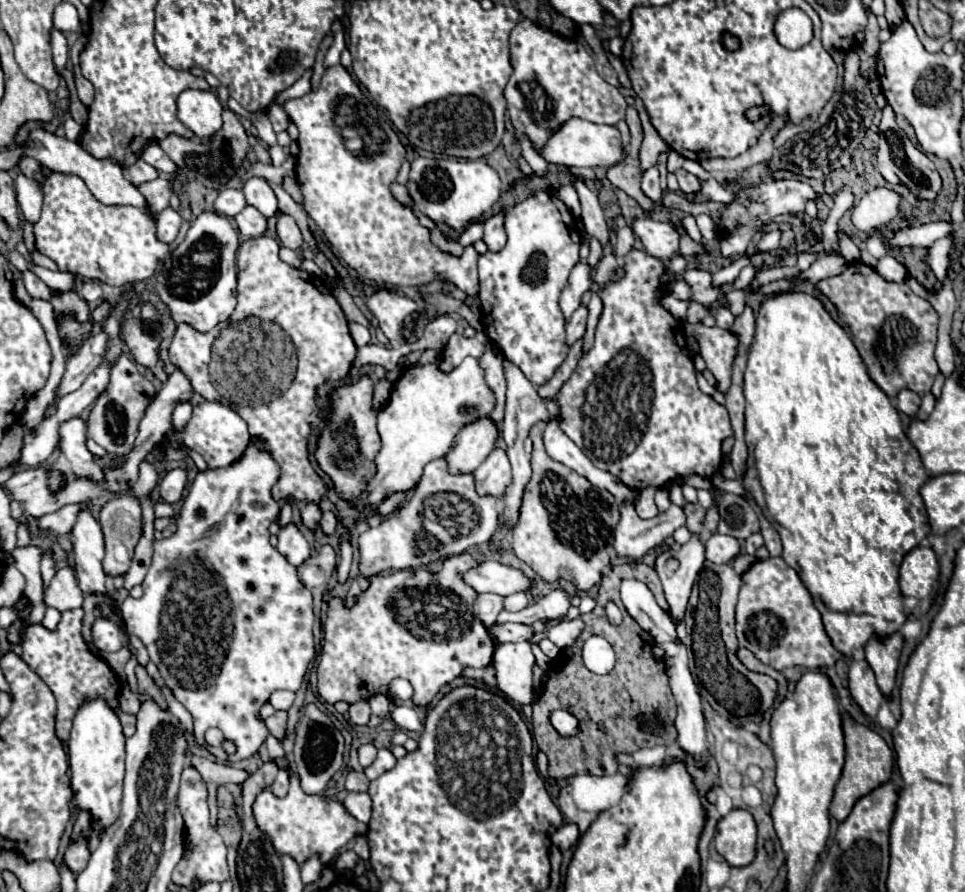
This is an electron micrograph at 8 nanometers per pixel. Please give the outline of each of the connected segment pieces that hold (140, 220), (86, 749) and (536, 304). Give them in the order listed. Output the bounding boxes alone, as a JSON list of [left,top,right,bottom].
[[20,157,166,285],[68,697,126,833],[478,189,580,385]]

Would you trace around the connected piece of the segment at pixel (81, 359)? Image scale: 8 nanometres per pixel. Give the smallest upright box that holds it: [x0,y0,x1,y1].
[44,331,106,419]

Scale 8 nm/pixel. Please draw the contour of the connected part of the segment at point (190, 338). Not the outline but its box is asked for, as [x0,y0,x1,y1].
[170,325,222,401]

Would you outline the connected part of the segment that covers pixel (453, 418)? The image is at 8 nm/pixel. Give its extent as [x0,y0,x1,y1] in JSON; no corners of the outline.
[354,357,494,525]

